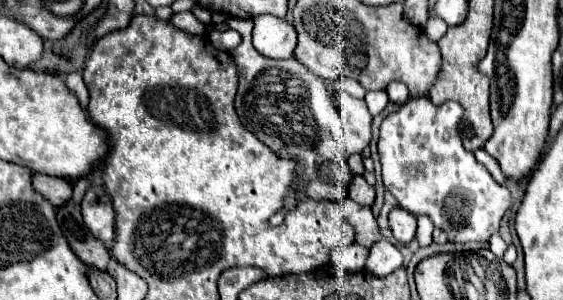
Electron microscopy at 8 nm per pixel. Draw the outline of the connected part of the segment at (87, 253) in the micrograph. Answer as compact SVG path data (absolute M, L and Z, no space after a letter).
M80 177L76 181L72 181L72 197L68 203L64 203L62 207L56 209L56 219L60 223L60 229L64 233L64 237L68 239L72 251L86 263L86 265L94 265L98 269L106 269L108 261L110 261L110 251L92 237L92 233L88 233L88 227L82 221L80 215L80 201L86 193L86 189L92 187L92 179L90 177Z

